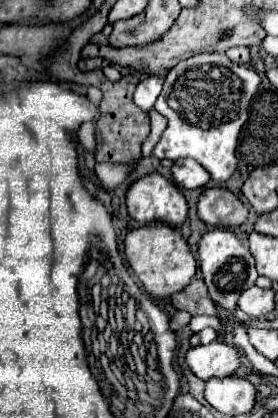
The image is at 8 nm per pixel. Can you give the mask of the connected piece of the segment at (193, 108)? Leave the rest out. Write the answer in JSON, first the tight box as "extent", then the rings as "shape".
{"extent":[153,54,261,182],"shape":[[[197,54],[189,60],[179,62],[165,78],[163,84],[163,92],[159,94],[157,102],[155,102],[155,110],[161,112],[167,120],[169,126],[163,132],[159,144],[155,146],[153,154],[157,158],[169,158],[169,160],[179,160],[179,158],[193,158],[197,160],[215,182],[225,182],[233,176],[233,172],[237,170],[237,156],[235,156],[235,148],[239,142],[239,134],[243,124],[249,118],[249,102],[253,98],[253,94],[257,92],[261,84],[259,74],[253,68],[241,66],[231,62],[225,54]]]}

